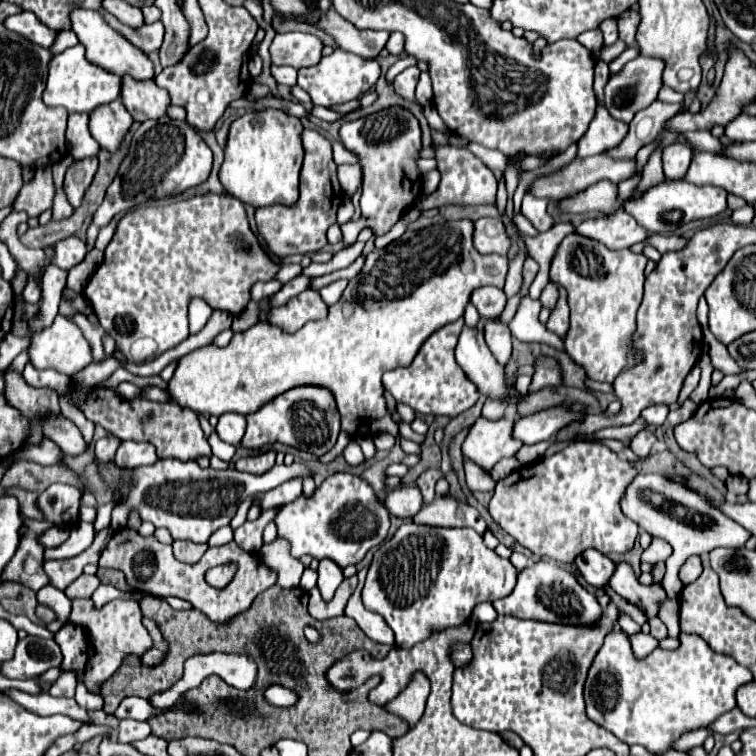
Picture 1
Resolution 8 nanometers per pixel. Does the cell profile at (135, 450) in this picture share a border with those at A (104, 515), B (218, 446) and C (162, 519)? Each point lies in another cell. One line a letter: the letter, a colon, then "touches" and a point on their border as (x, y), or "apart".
A: apart
B: apart
C: touches (134, 467)

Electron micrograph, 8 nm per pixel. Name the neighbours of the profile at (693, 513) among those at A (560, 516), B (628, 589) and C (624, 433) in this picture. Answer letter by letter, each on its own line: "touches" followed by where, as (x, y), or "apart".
A: touches (622, 498)
B: touches (665, 589)
C: apart

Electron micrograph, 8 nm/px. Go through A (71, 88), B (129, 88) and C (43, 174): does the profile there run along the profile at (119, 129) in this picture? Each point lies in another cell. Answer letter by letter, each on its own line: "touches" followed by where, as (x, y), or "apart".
A: touches (104, 104)
B: touches (127, 109)
C: apart

